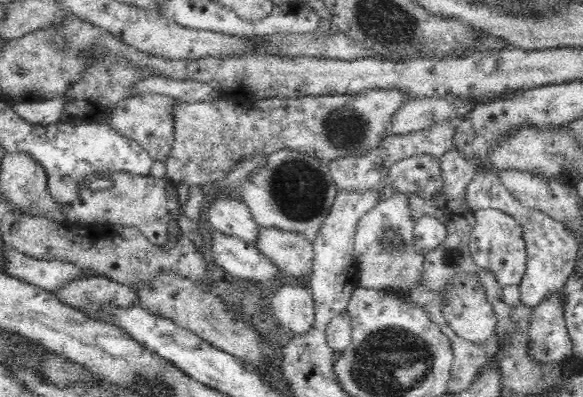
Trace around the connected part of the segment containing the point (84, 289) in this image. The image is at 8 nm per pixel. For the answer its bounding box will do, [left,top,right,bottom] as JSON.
[56,275,136,313]

